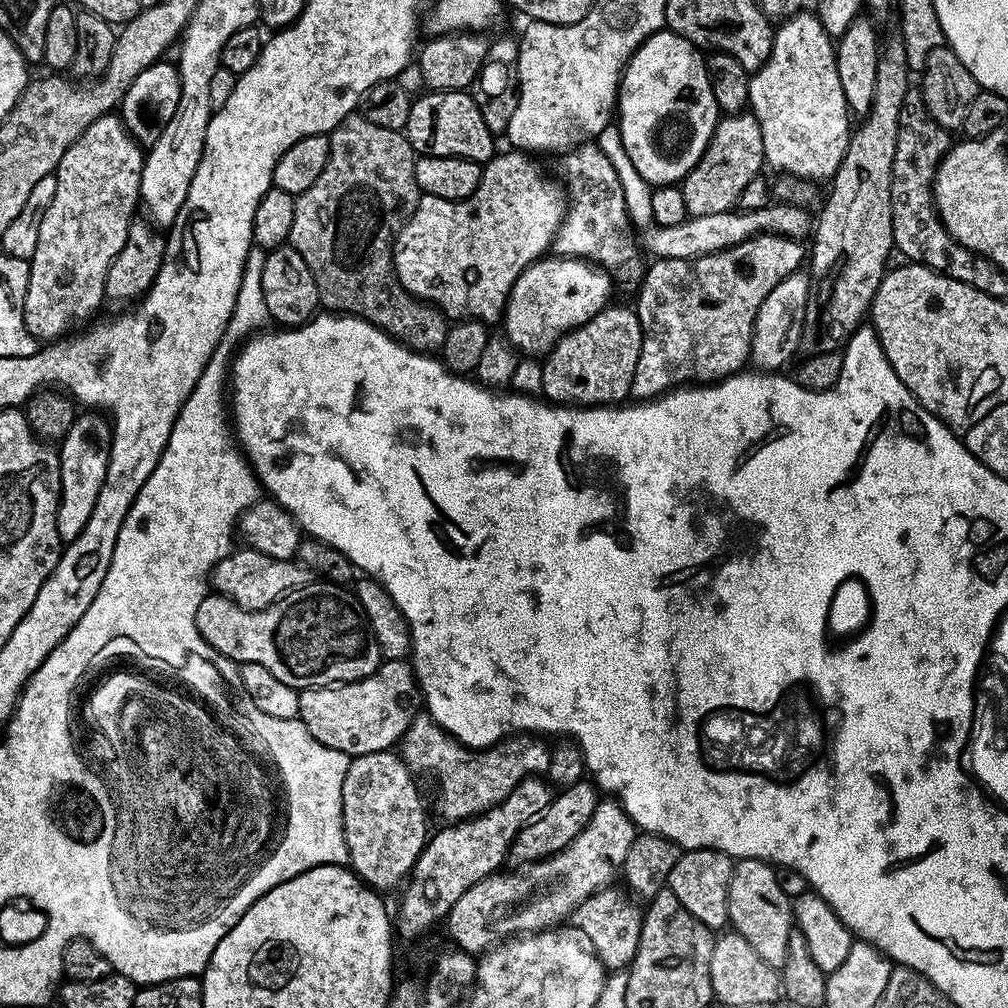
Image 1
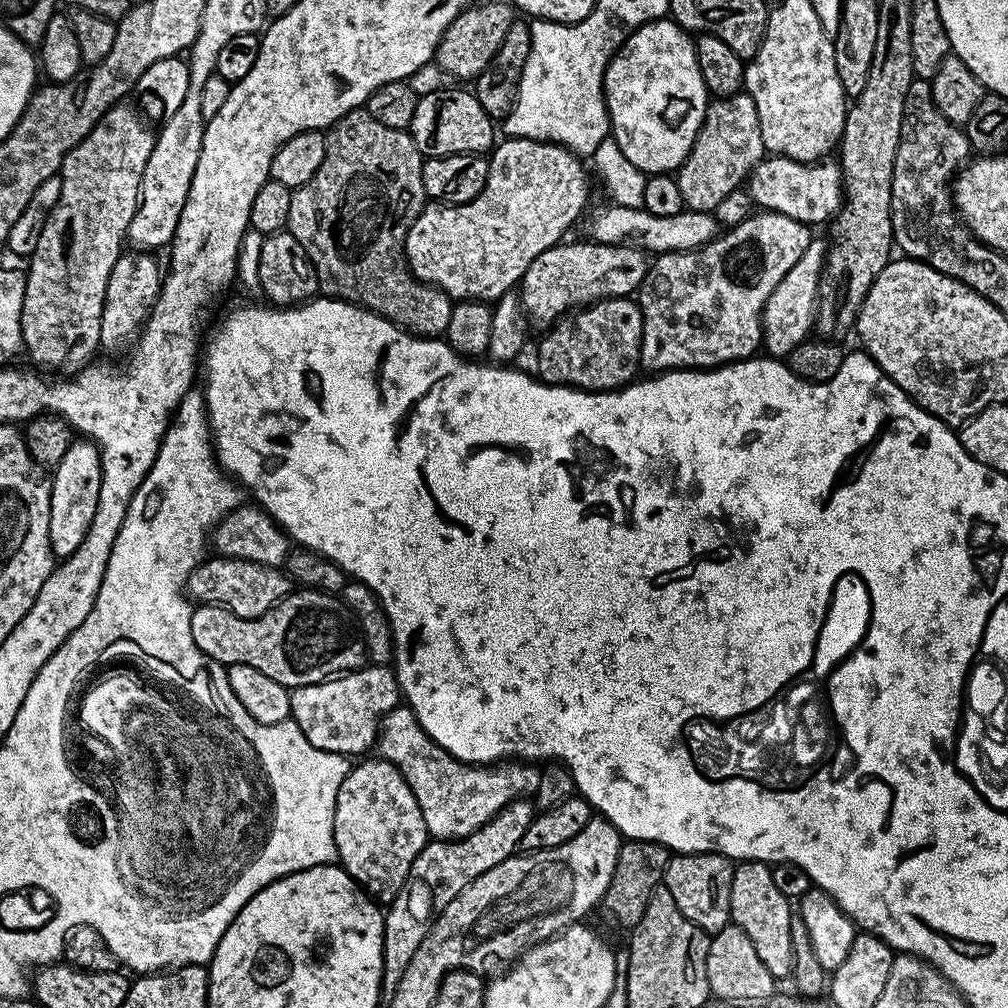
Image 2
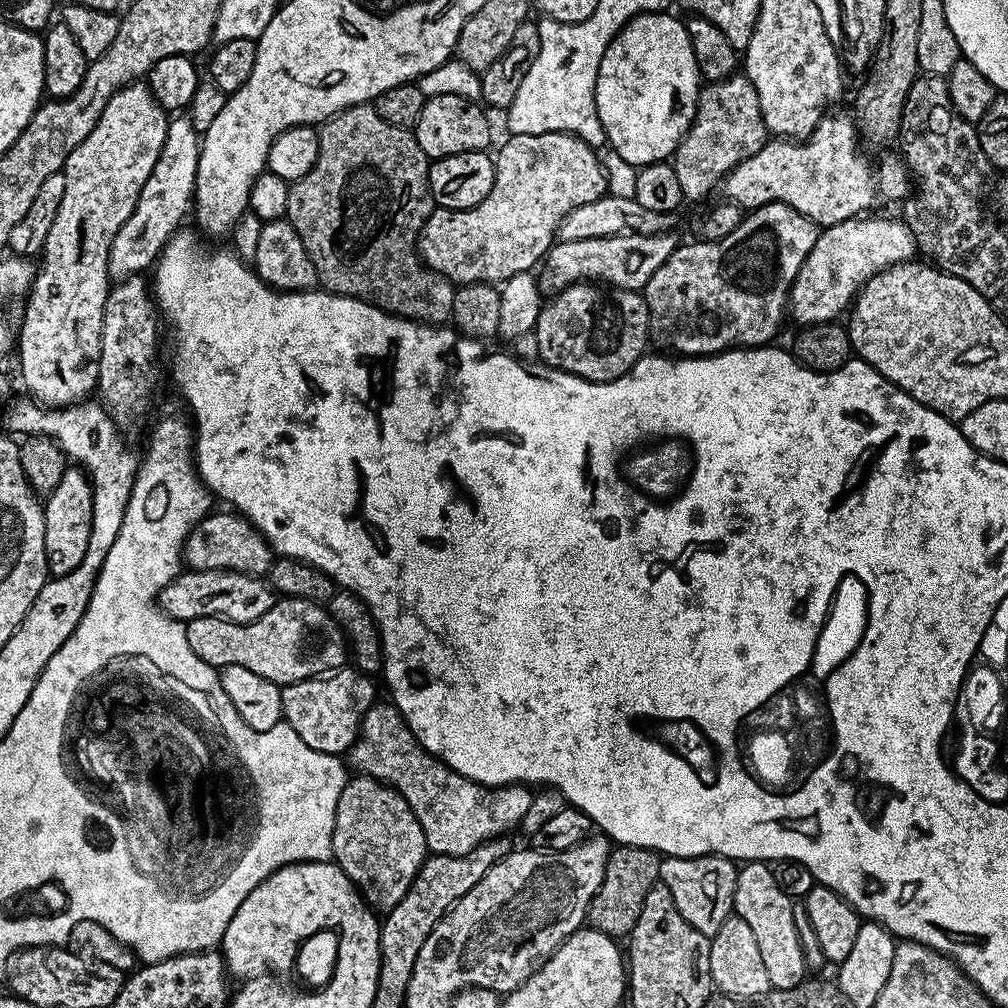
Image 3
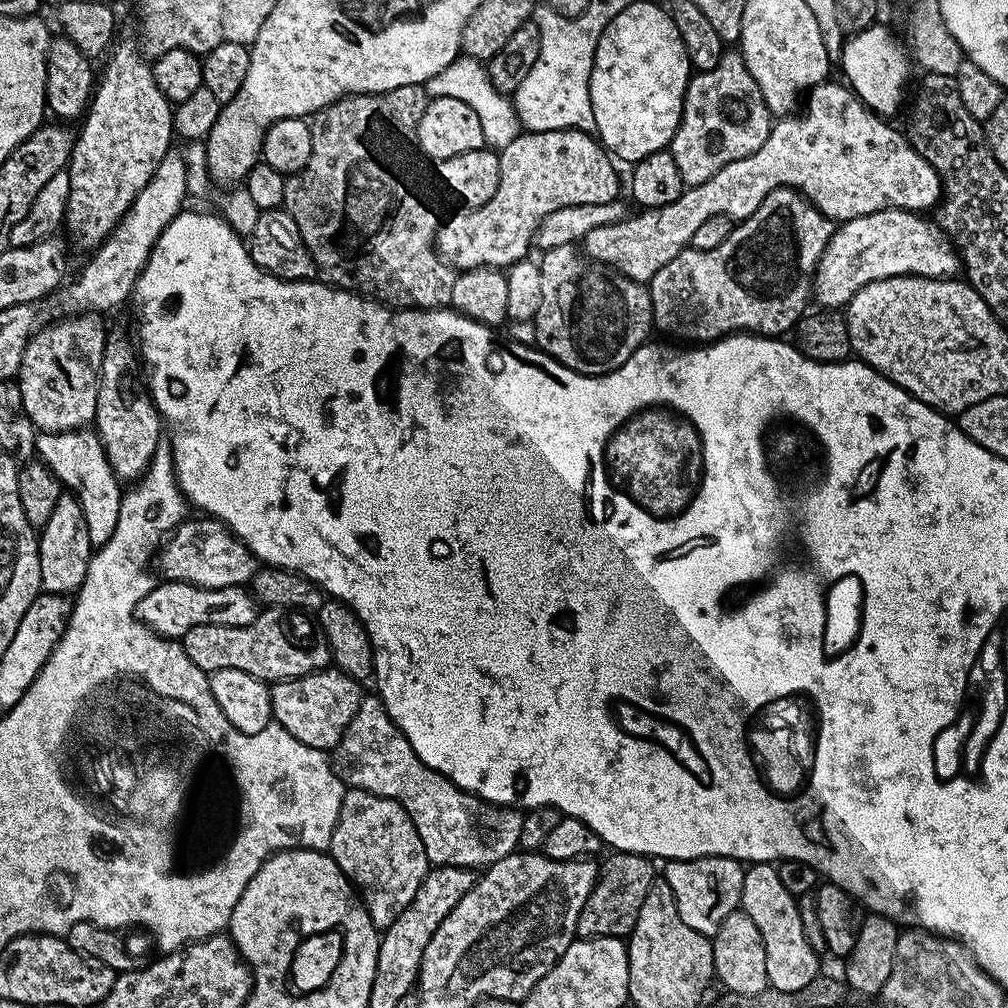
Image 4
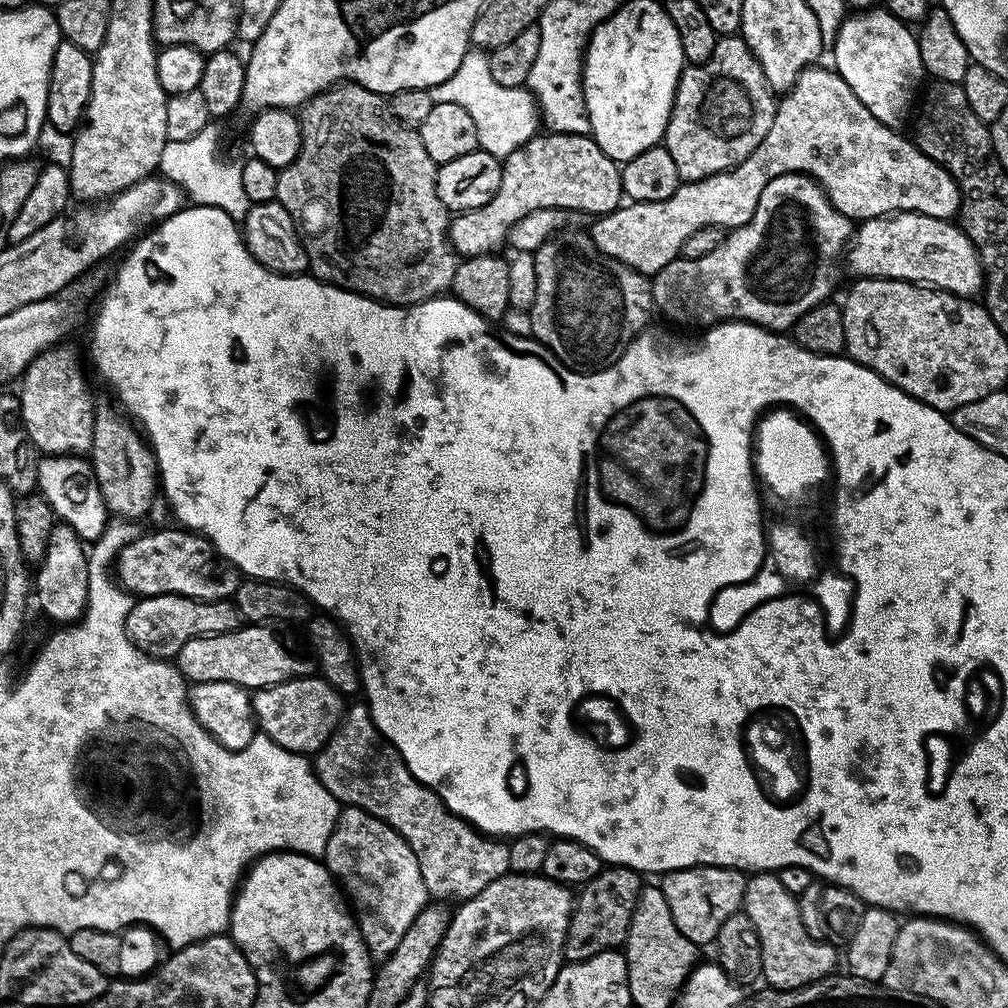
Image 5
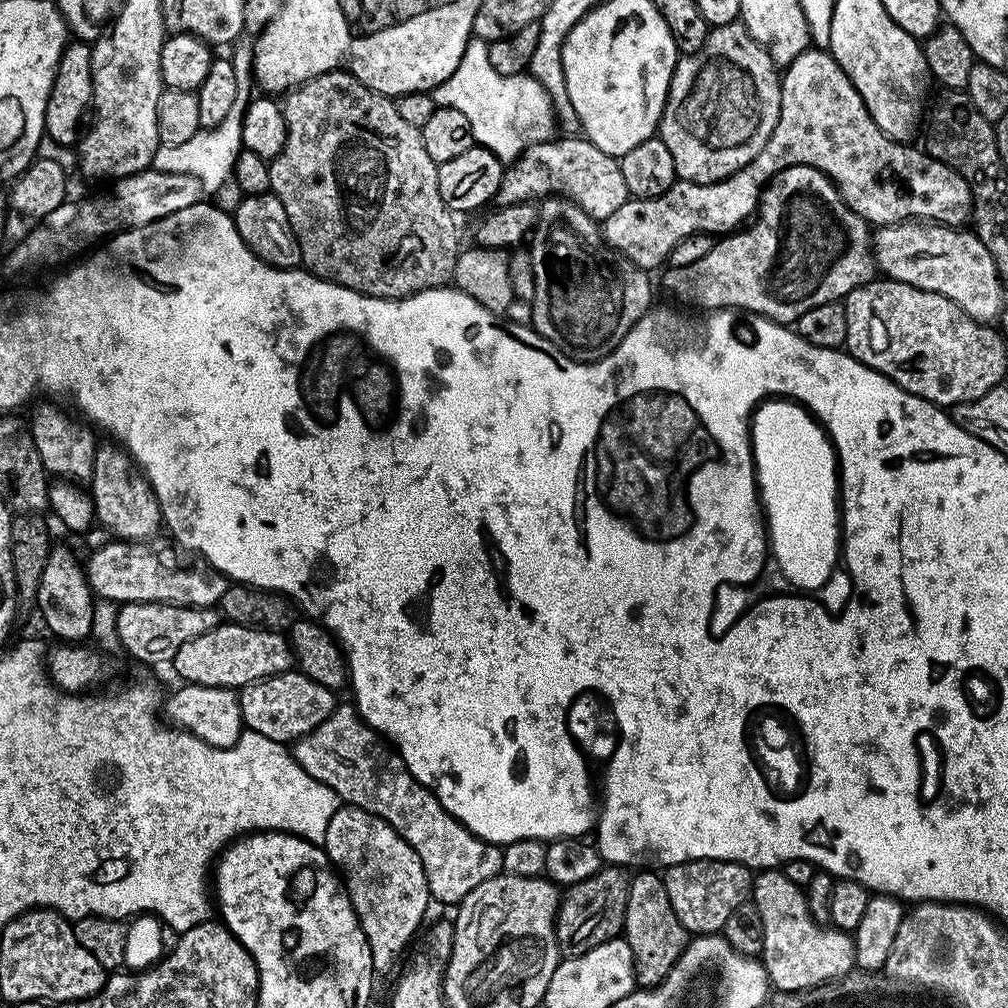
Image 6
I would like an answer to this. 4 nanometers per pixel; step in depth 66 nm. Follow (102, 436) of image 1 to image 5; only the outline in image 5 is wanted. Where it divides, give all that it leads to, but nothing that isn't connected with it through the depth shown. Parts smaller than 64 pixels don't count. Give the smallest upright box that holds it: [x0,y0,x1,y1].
[34,522,88,626]

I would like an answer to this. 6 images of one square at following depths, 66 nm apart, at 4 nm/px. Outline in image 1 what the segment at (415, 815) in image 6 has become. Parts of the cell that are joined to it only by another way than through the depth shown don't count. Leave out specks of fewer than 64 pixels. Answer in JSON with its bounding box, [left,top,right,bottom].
[398,710,550,822]

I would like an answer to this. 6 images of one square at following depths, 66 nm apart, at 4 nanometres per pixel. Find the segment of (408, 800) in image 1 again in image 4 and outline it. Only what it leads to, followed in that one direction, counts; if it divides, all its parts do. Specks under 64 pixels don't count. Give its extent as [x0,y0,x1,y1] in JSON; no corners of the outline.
[330,788,430,930]

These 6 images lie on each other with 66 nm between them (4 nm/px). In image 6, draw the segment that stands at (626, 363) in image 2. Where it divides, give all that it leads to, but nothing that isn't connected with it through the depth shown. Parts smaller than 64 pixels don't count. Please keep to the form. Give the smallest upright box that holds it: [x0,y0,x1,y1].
[530,194,653,362]

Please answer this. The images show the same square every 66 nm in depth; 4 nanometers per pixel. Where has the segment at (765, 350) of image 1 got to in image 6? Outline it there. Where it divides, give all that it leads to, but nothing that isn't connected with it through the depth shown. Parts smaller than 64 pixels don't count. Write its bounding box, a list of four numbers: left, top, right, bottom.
[874,220,1006,324]

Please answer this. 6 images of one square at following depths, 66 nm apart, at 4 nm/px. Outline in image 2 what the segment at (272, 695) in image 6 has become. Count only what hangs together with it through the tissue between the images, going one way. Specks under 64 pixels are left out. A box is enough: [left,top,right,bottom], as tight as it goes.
[290,664,402,758]

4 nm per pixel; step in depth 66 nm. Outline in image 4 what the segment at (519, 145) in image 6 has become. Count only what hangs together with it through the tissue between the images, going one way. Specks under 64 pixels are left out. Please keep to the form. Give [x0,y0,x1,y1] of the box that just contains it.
[424,54,522,150]

